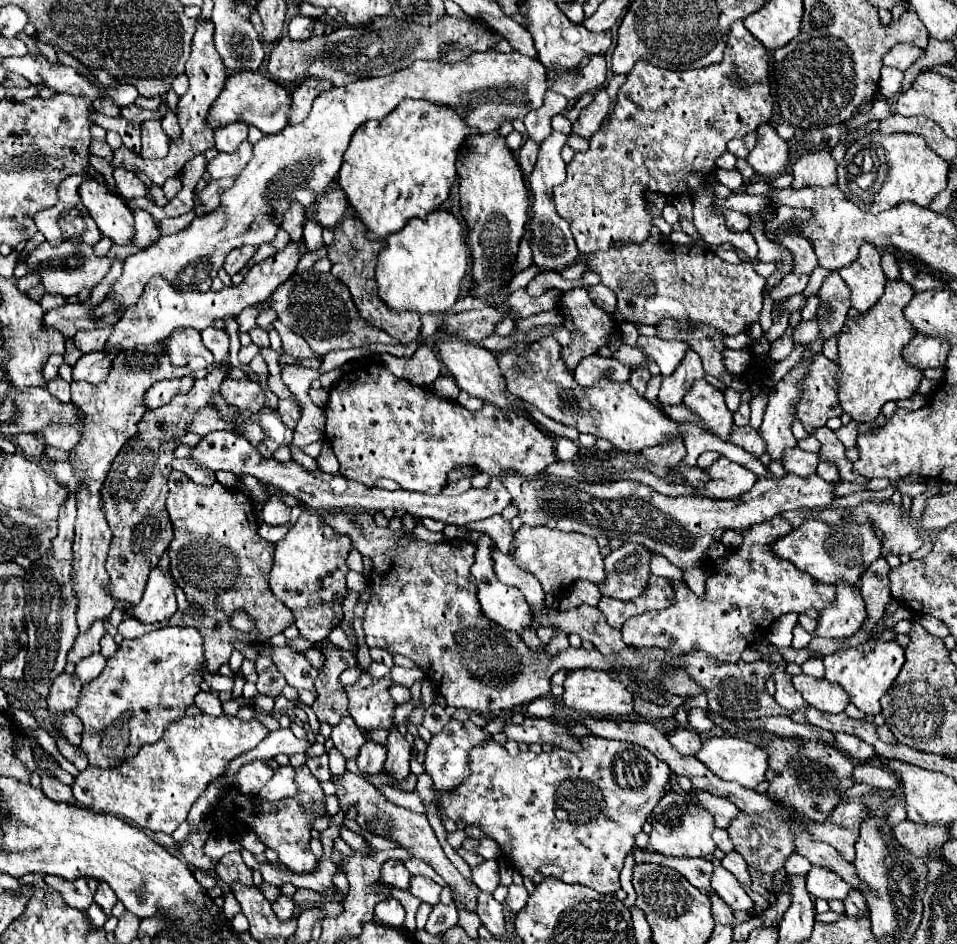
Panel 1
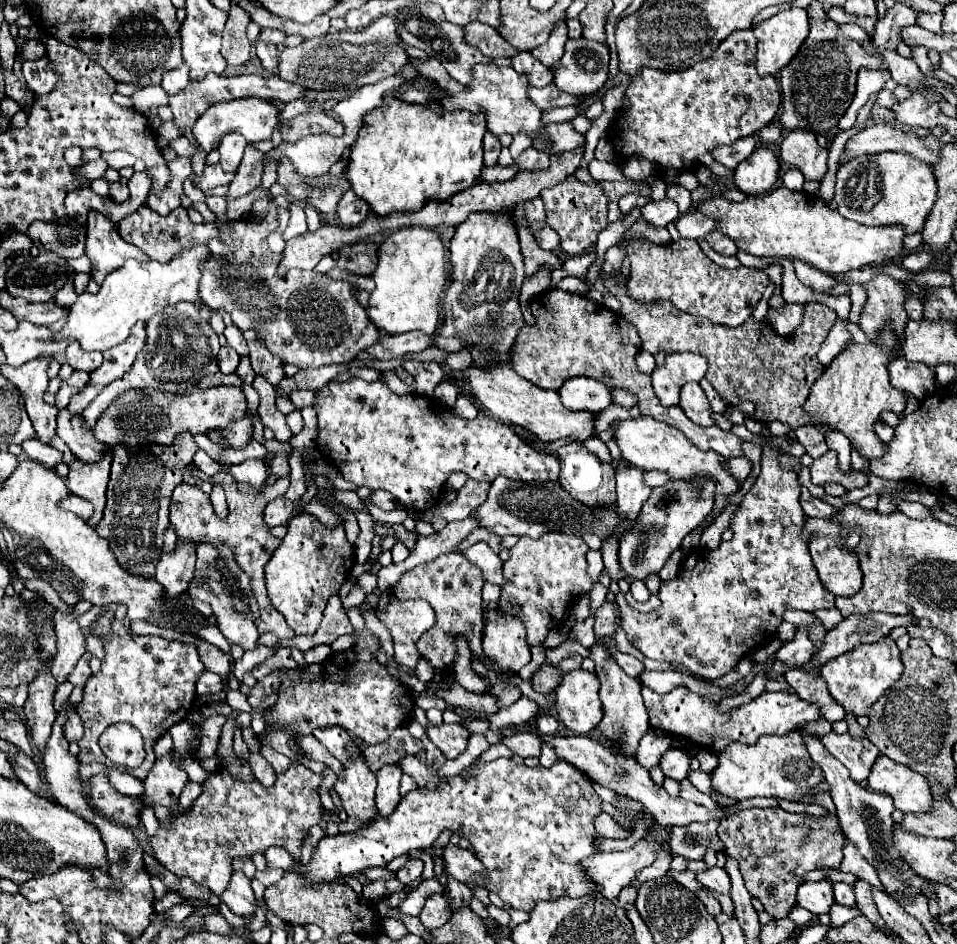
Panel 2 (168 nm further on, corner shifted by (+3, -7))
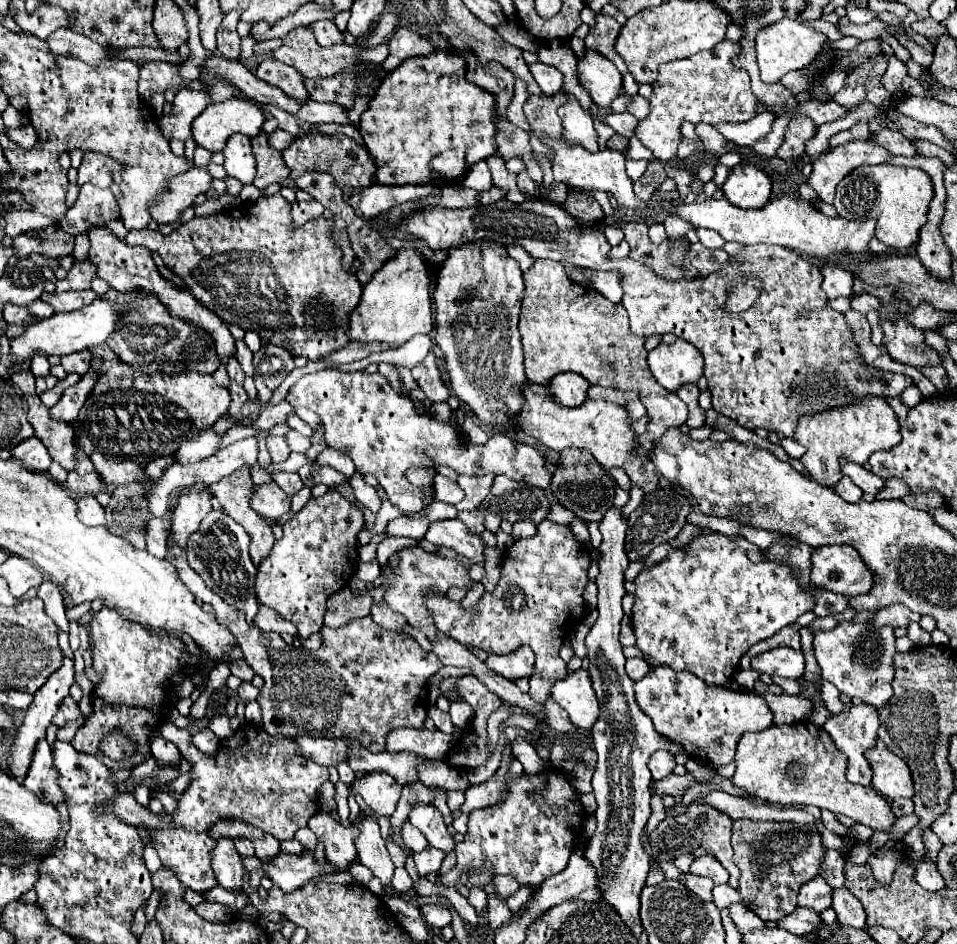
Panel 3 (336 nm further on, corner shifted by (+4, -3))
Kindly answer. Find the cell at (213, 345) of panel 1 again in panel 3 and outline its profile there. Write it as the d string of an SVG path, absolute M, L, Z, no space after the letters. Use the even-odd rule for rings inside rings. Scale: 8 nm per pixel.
M232 356L232 358L228 360L228 364L226 364L226 370L228 370L228 376L230 376L232 380L236 380L238 384L242 384L242 380L244 380L244 372L242 372L242 368L240 368L240 362L236 360L236 356Z

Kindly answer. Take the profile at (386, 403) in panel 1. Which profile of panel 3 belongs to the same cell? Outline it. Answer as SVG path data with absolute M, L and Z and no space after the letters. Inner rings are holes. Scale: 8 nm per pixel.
M320 370L320 372L300 378L288 390L286 400L292 406L306 406L306 408L314 410L322 420L326 444L330 448L338 448L338 450L346 452L352 458L352 462L356 464L356 470L360 474L374 474L378 484L386 490L388 500L394 506L398 506L404 514L422 510L424 498L426 498L422 488L418 488L406 480L406 470L412 466L418 466L418 468L422 466L430 472L436 472L436 468L440 468L440 466L448 466L448 468L456 470L458 474L468 474L468 476L504 474L508 478L514 478L516 482L526 482L526 484L540 486L540 488L548 488L550 480L552 480L552 472L548 472L548 468L546 468L546 458L536 448L532 448L528 444L514 442L506 434L494 434L488 438L486 444L474 444L464 438L464 432L460 430L460 426L450 424L450 422L440 422L432 414L422 414L414 406L410 396L394 390L390 386L390 382L378 372L376 374L364 374L364 372L344 374L340 370Z

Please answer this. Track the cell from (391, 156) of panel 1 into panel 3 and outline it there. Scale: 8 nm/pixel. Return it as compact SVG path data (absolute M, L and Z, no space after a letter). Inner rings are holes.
M436 50L428 56L416 56L404 60L396 70L384 76L376 96L368 104L368 110L360 118L360 134L374 160L374 182L378 184L434 184L436 180L456 180L470 170L478 160L486 160L496 154L494 122L490 92L464 80L466 64L456 54Z

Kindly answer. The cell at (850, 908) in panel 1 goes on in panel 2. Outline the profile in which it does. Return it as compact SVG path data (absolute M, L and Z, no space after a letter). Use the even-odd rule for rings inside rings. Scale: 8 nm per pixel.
M835 882L833 884L833 892L835 892L835 900L843 906L853 908L855 906L855 894L853 894L853 886L845 884L845 882Z

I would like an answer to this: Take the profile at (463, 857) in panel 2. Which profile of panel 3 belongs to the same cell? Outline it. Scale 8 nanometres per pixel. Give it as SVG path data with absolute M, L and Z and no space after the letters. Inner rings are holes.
M416 804L408 816L410 824L416 826L430 842L430 846L442 850L444 854L450 854L452 848L456 848L454 836L448 832L444 824L444 816L432 806L432 804Z

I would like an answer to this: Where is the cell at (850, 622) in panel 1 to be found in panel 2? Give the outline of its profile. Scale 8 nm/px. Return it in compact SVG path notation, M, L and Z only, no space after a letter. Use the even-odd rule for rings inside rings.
M799 626L799 632L795 636L795 640L785 642L777 652L775 652L775 660L783 662L787 668L801 668L809 662L809 658L813 656L813 652L817 650L817 646L807 640L807 626Z

